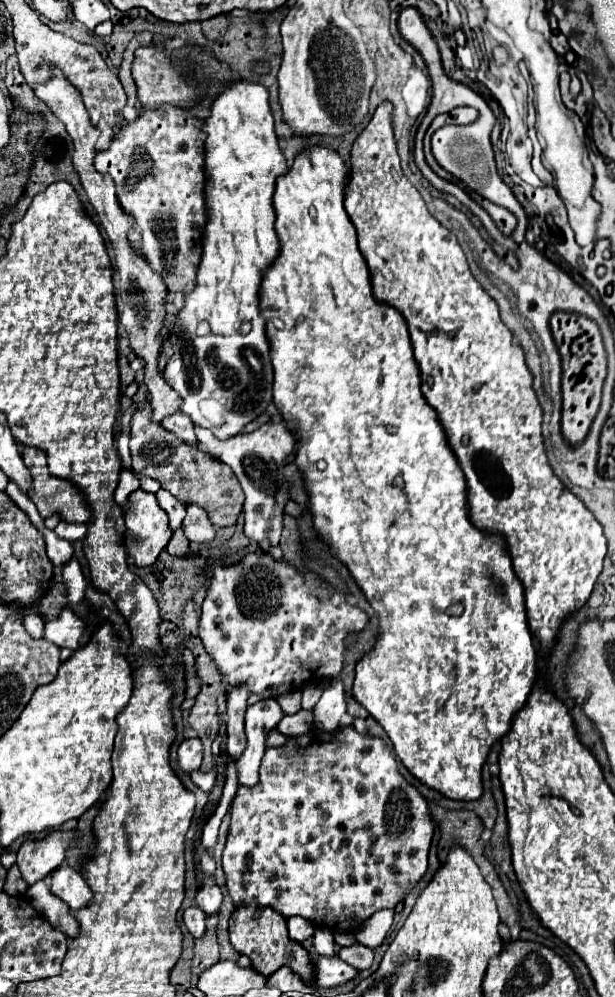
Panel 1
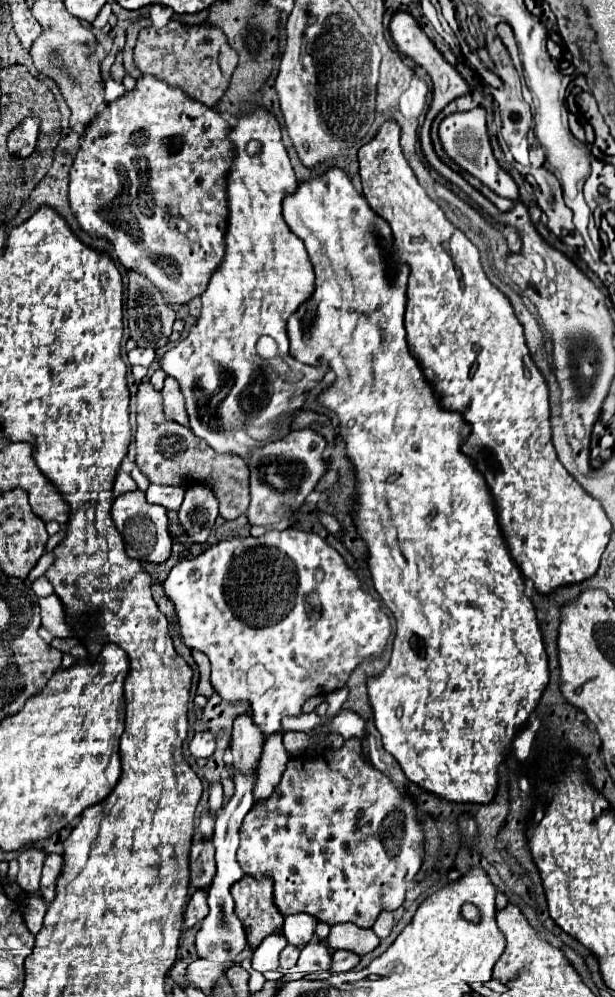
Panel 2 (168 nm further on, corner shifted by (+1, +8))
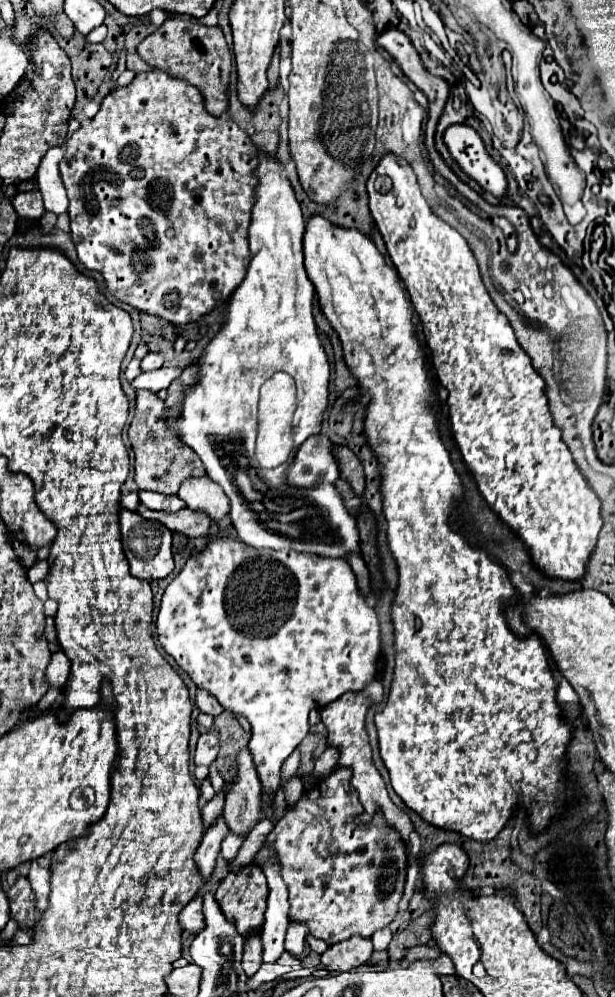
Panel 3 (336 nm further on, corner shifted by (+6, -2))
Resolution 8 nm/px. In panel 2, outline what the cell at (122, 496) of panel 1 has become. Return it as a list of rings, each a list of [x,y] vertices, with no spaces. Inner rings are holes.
[[[119,471],[117,477],[115,477],[115,485],[113,485],[113,497],[119,497],[121,493],[135,491],[135,489],[137,489],[137,483],[131,479],[131,475]]]

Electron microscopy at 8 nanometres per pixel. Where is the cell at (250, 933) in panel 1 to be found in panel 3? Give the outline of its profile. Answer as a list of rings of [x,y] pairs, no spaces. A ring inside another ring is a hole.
[[[256,865],[240,867],[216,889],[216,901],[228,921],[234,921],[240,935],[248,935],[252,929],[260,929],[264,923],[264,909],[268,899],[268,885],[264,873]]]

